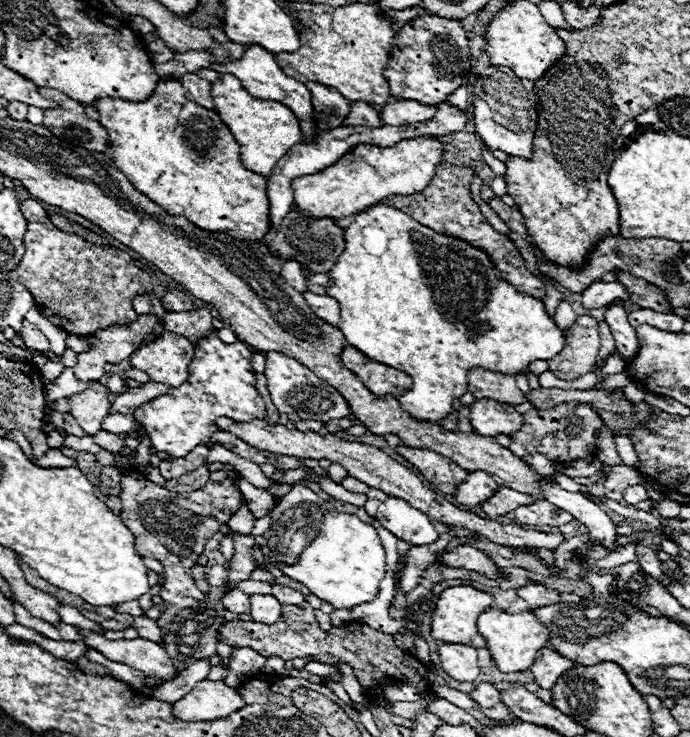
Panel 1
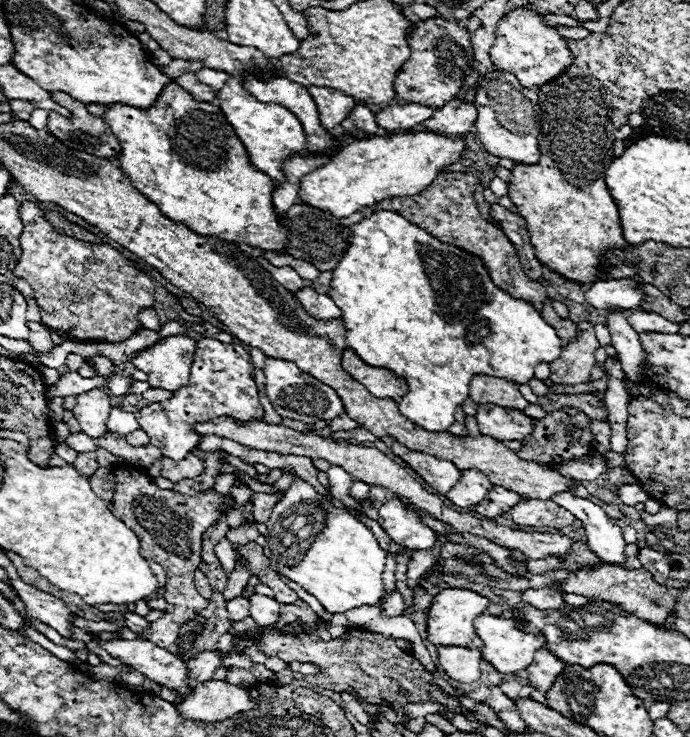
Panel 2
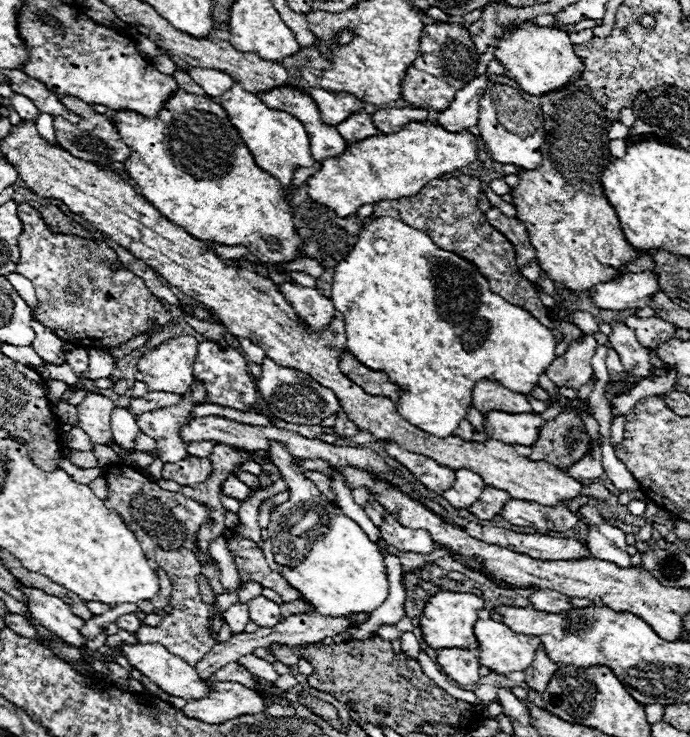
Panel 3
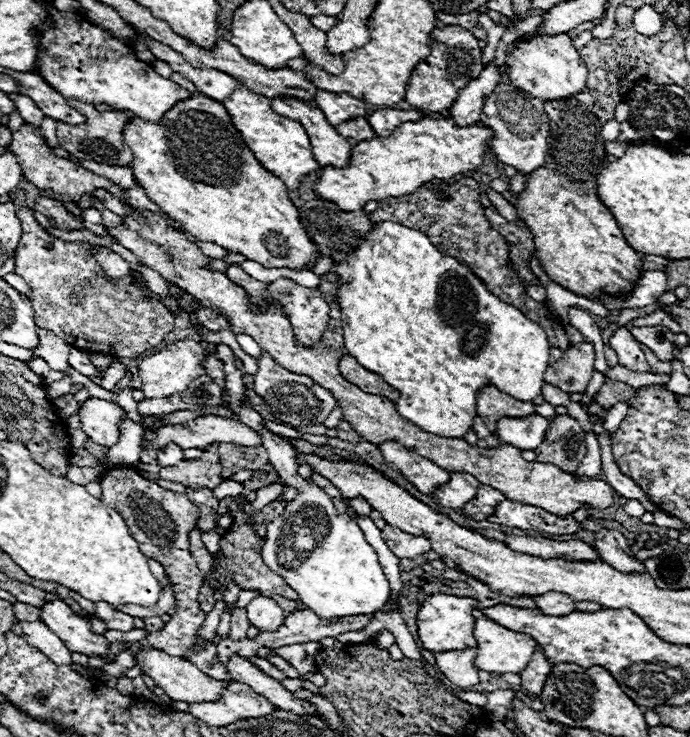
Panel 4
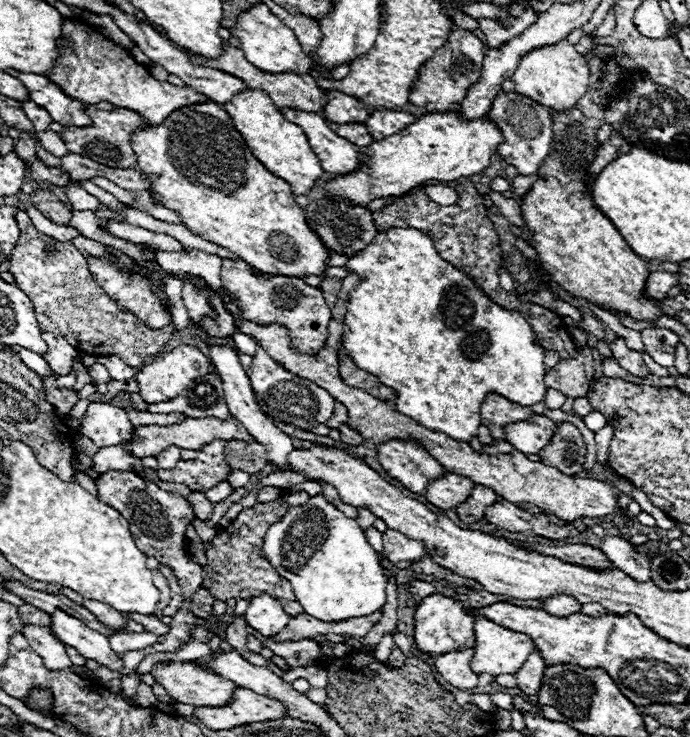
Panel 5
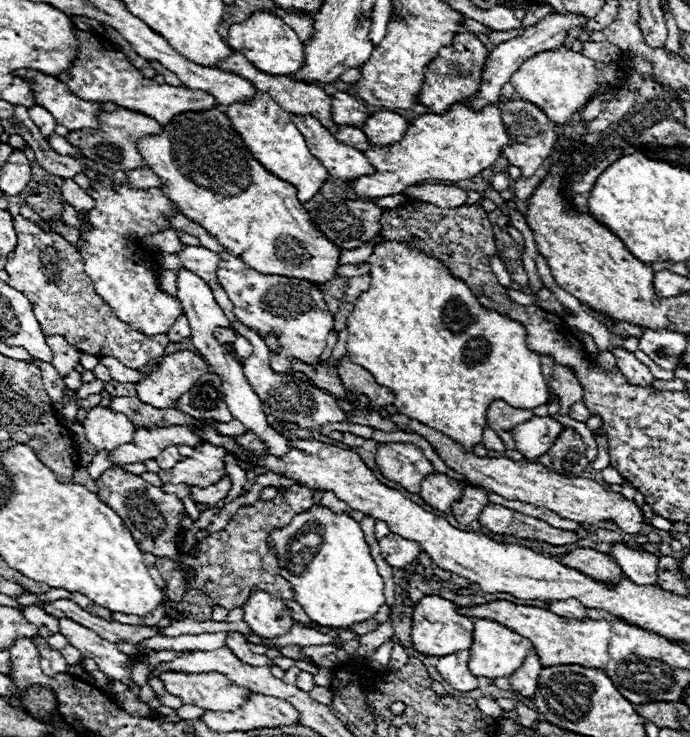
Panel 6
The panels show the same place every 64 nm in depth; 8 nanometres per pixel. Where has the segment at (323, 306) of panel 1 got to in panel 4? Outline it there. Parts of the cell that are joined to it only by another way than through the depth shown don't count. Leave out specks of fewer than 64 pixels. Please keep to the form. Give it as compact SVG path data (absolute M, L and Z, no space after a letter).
M230 264L226 268L226 276L234 284L242 286L246 290L246 294L250 294L250 302L254 302L256 310L266 310L268 302L278 302L278 306L290 318L290 324L294 326L294 336L298 338L298 344L302 344L302 346L314 346L314 342L318 342L318 338L322 338L322 334L324 334L324 330L328 326L328 320L330 320L330 306L322 298L322 294L320 294L318 288L300 286L298 282L294 282L290 278L278 278L272 284L264 284L264 282L254 280L252 276L248 276L238 264Z

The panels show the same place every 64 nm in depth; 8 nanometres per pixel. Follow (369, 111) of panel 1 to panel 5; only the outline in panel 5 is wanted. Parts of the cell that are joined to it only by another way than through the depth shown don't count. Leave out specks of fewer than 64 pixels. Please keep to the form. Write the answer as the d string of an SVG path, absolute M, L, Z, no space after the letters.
M354 124L354 126L338 126L338 128L336 128L336 134L338 134L340 138L346 138L348 142L356 144L358 148L368 146L368 144L374 142L364 124L362 124L362 126L358 126L358 124Z

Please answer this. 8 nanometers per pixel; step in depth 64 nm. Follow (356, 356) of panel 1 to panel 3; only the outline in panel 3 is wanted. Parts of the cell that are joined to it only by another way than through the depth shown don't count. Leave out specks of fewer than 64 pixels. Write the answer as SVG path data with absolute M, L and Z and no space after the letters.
M350 352L342 354L340 358L340 370L342 374L346 374L354 384L362 386L362 390L366 390L368 394L374 396L386 396L386 398L394 398L394 402L400 400L402 390L392 384L384 372L378 370L370 370L366 366L362 366Z

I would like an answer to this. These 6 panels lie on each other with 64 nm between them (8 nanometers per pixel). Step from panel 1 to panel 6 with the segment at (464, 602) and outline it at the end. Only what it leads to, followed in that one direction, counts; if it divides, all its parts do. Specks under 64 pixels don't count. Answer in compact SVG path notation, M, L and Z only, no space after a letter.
M424 596L412 614L412 648L426 656L442 656L454 654L458 650L468 650L472 646L472 620L460 616L458 606L440 598L440 596Z

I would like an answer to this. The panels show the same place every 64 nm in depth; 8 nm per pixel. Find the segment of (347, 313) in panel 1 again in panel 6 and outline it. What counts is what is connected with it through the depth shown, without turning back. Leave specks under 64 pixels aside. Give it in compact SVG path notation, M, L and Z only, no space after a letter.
M382 242L382 244L378 244L374 248L374 254L368 258L368 262L372 266L370 268L372 284L370 284L370 290L366 290L366 292L362 292L358 296L358 302L354 304L354 310L350 312L350 318L346 322L346 328L348 328L346 350L348 350L348 358L354 364L366 368L380 386L386 386L386 388L390 388L394 392L394 396L396 396L394 408L396 408L398 414L404 414L404 416L408 416L412 420L418 420L418 422L434 428L436 432L446 434L454 442L462 444L466 452L472 452L472 448L482 442L482 432L488 426L486 424L486 412L488 412L490 402L504 400L508 406L524 408L524 410L534 410L536 406L548 402L548 386L546 386L544 376L542 376L542 370L540 370L540 356L528 350L528 346L526 346L526 332L524 332L524 326L520 322L514 322L510 318L504 318L498 312L484 310L478 304L478 300L474 298L474 294L470 292L470 288L462 280L456 280L450 274L450 270L440 260L428 258L426 254L412 252L412 250L408 250L408 246L404 242Z

